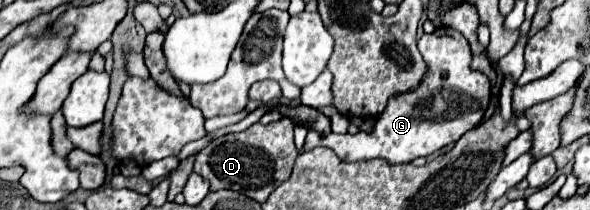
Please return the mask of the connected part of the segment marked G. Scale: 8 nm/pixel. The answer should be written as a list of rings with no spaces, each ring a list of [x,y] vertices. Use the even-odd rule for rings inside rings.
[[[439,26],[433,34],[423,34],[423,38],[419,38],[419,52],[427,64],[425,78],[409,94],[391,96],[371,134],[331,132],[323,136],[309,130],[303,150],[313,150],[315,146],[325,144],[345,162],[383,158],[389,164],[405,164],[457,142],[467,130],[475,128],[489,104],[491,86],[487,76],[471,70],[472,52],[467,38],[449,26]]]

